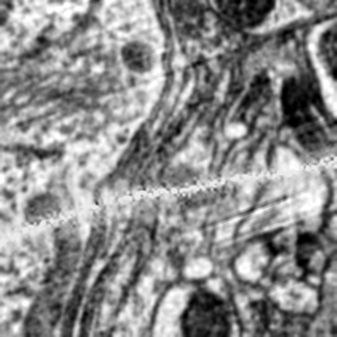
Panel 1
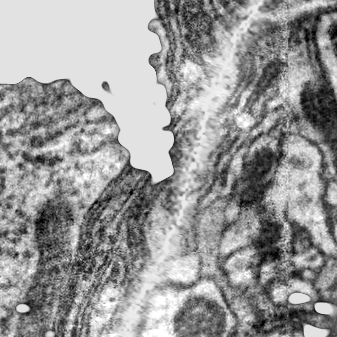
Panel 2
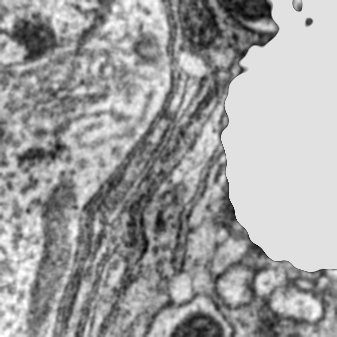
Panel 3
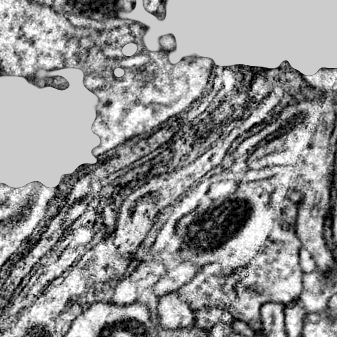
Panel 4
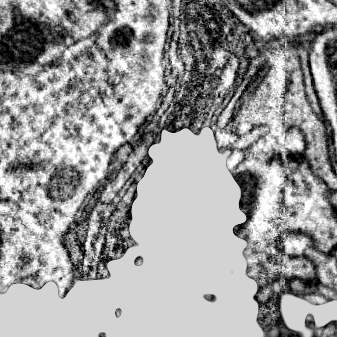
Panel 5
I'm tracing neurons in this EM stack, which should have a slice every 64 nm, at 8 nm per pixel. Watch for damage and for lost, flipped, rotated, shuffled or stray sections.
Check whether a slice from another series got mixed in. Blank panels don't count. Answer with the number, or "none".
none

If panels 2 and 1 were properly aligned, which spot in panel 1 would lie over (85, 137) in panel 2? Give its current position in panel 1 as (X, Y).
(78, 132)

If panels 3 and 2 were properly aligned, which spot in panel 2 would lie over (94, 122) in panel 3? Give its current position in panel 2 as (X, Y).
(91, 130)

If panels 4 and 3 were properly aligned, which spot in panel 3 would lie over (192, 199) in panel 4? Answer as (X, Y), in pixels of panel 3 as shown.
(202, 187)

